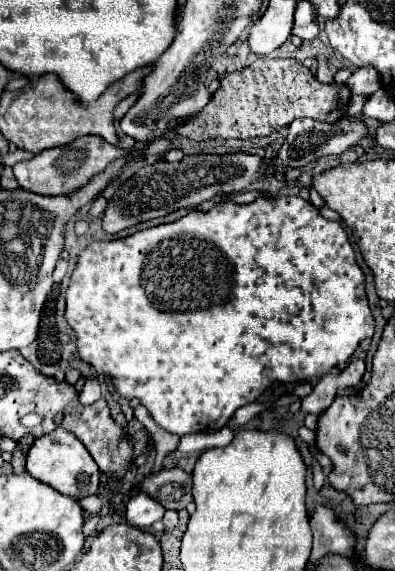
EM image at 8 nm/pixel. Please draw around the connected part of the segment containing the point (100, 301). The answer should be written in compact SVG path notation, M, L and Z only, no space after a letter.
M259 197L249 205L229 201L225 205L215 205L211 211L191 211L173 223L157 225L125 239L91 243L81 253L77 269L71 275L65 319L77 333L79 357L93 365L97 373L111 375L115 389L123 397L139 399L157 425L175 435L219 431L239 407L253 403L273 381L307 381L311 377L325 375L333 367L343 367L359 343L363 339L371 339L375 331L375 319L365 295L365 275L355 261L355 251L347 233L341 223L325 219L309 201L301 197Z

